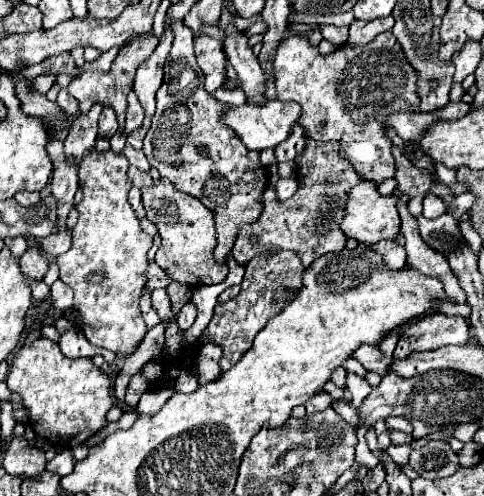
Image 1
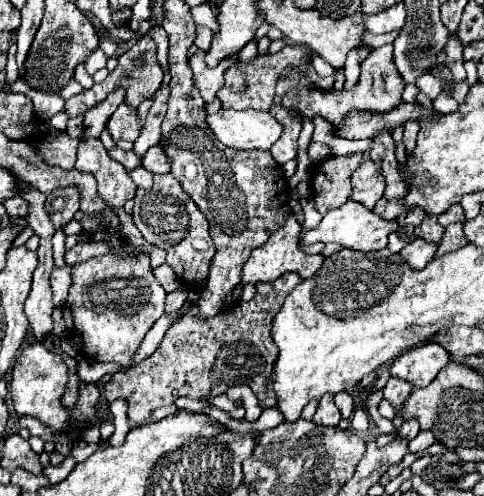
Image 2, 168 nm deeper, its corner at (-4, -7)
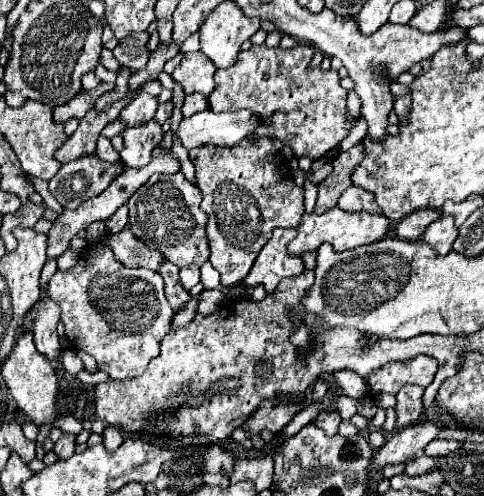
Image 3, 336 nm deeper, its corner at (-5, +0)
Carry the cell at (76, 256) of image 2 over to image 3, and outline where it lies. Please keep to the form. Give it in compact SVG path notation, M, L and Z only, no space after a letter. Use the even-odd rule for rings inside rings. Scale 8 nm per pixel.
M124 228L118 234L108 234L102 240L104 246L108 246L114 252L114 258L118 262L122 262L128 268L150 268L150 270L158 270L158 264L164 260L164 256L146 246L142 240L138 240L130 228Z

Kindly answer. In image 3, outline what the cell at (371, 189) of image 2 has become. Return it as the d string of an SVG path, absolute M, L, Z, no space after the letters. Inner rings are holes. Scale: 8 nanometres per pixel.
M358 186L346 188L346 192L338 200L338 206L342 210L348 210L348 212L358 212L358 210L380 212L380 206L376 204L374 194L372 192L366 192L364 188L358 188Z

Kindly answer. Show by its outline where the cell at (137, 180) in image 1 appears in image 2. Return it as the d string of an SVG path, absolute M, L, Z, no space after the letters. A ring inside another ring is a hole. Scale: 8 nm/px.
M137 167L129 175L137 187L151 187L153 185L153 173L149 173L145 167Z

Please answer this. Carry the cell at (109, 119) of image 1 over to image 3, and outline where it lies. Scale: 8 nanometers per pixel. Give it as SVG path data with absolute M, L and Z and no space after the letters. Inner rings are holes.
M140 92L134 100L130 100L122 110L118 120L122 120L126 124L126 128L134 128L134 126L142 126L146 122L150 122L154 118L154 112L158 108L158 100L150 94Z

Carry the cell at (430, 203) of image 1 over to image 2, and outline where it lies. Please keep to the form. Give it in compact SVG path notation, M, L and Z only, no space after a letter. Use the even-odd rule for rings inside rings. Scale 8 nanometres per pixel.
M457 205L457 207L451 207L445 215L439 215L437 219L439 219L439 223L441 223L443 227L447 227L447 225L451 225L451 223L463 223L463 221L465 221L465 213L463 213L463 207Z

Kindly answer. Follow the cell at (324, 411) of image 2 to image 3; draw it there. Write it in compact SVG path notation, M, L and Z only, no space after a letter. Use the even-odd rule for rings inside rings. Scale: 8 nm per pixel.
M332 410L332 412L320 412L318 414L318 418L314 420L314 424L318 426L318 428L322 428L328 436L334 436L336 432L338 432L338 424L340 424L340 414L336 412L336 410Z

